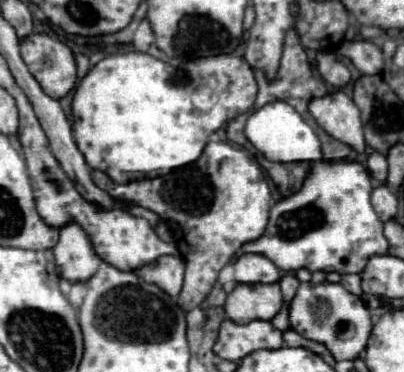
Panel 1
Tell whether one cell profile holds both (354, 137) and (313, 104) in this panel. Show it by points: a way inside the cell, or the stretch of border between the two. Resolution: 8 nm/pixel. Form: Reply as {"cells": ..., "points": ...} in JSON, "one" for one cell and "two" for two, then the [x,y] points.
{"cells":"one","points":[[331,122]]}

